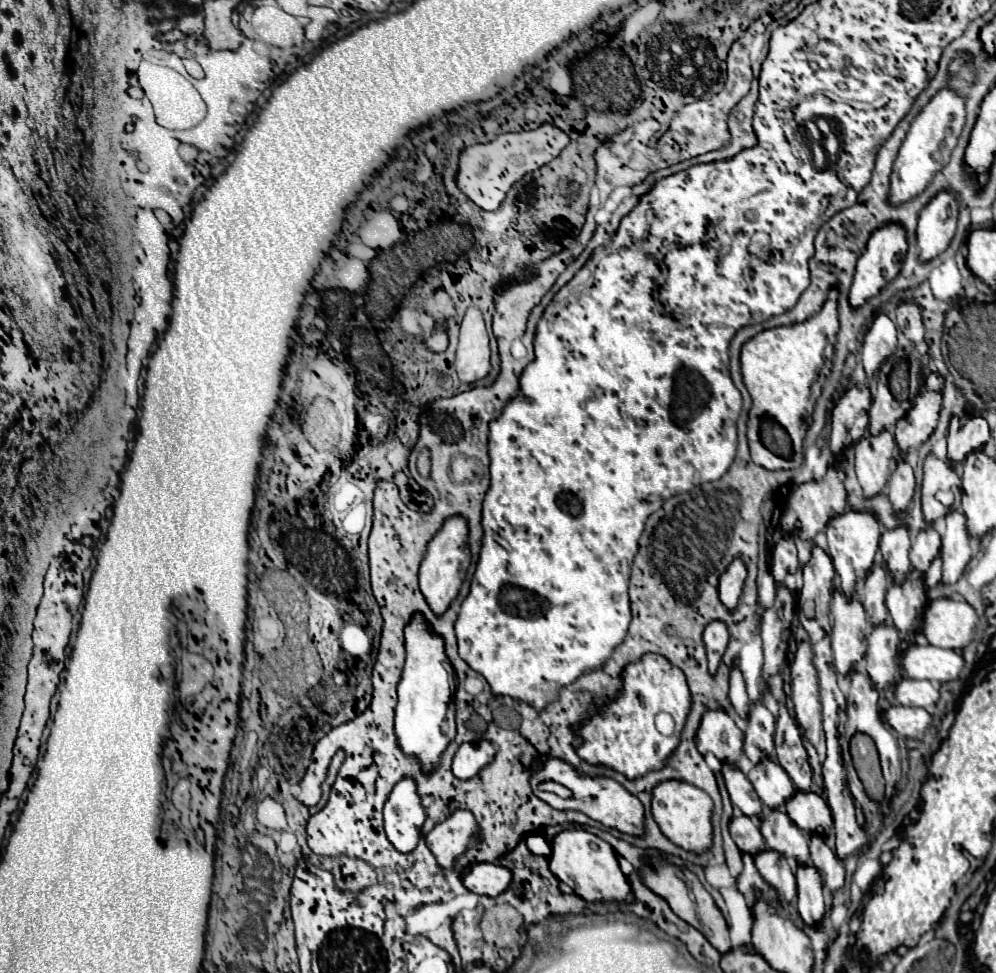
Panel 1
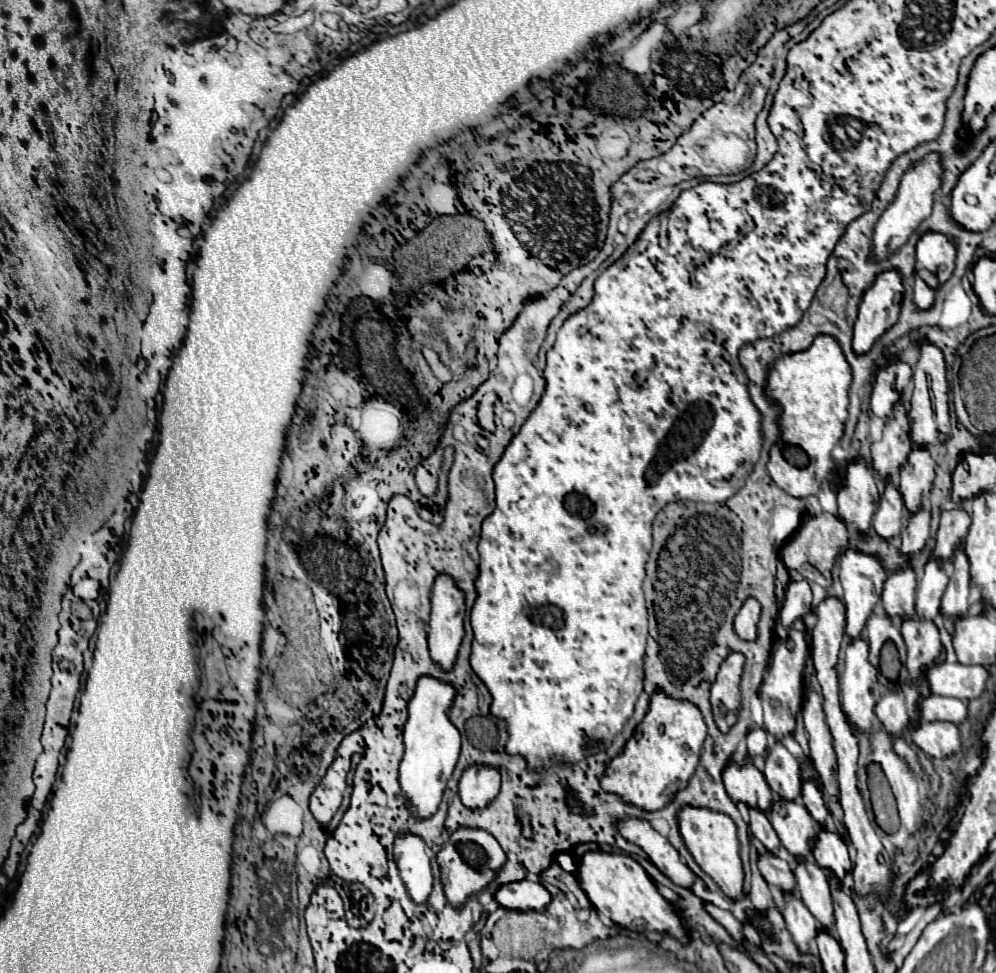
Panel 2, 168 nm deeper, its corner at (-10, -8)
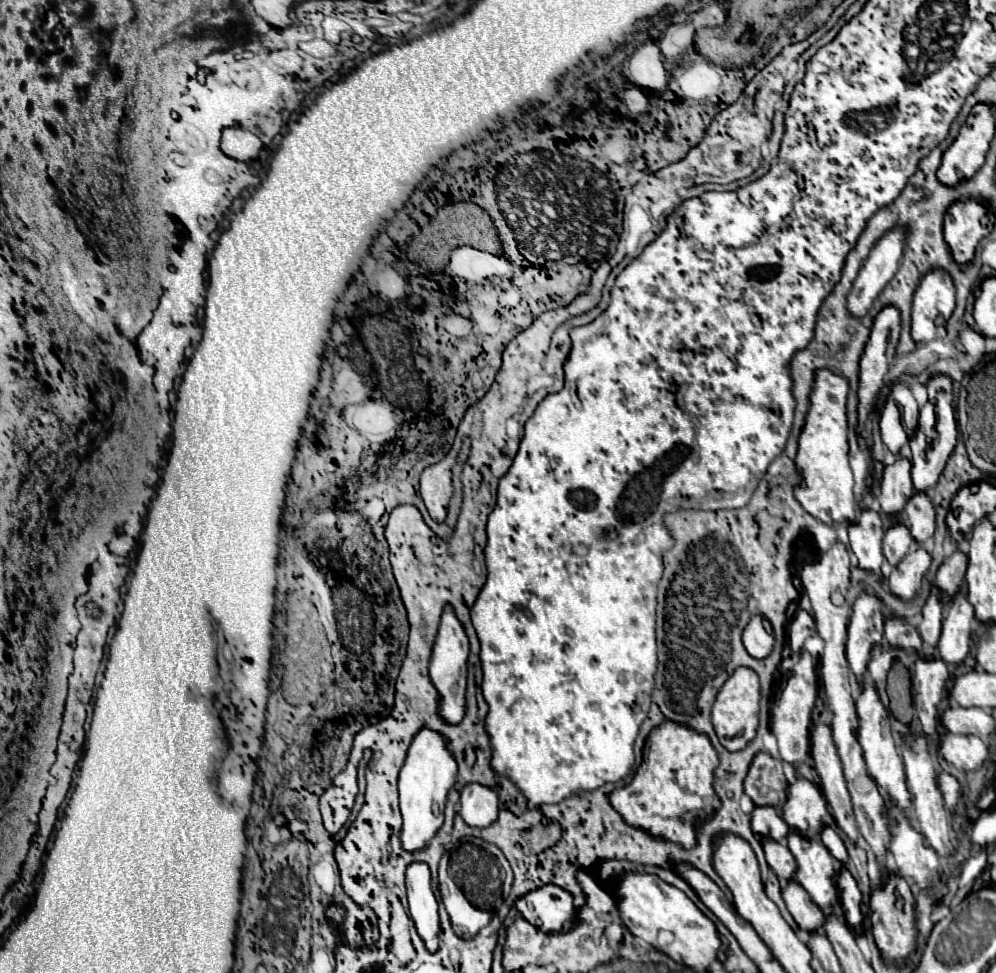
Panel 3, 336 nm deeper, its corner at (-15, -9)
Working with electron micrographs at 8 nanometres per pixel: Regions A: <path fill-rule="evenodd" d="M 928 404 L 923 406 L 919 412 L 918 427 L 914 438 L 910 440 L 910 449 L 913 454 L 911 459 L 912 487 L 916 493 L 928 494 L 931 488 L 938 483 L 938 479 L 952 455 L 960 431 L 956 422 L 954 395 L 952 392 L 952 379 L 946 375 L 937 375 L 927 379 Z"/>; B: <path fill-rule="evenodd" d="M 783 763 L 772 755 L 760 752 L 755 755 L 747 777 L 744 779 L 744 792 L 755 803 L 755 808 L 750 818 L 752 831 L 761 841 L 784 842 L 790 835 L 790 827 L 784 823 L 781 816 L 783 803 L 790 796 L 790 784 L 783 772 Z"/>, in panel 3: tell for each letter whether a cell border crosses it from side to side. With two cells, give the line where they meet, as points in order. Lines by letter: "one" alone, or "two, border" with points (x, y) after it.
A: one
B: two, border (755, 806), (768, 805), (780, 811)

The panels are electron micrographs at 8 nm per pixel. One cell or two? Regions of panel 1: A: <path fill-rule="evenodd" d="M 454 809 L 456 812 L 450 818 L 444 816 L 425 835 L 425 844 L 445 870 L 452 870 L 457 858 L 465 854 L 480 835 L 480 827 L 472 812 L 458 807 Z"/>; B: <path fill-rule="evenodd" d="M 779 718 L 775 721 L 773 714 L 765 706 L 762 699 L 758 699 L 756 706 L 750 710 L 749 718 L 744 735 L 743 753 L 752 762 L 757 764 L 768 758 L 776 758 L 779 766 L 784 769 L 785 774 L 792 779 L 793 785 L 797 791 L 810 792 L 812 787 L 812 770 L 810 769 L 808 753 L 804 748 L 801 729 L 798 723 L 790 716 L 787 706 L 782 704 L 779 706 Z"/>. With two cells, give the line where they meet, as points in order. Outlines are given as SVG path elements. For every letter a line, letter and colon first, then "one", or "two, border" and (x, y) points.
A: one
B: two, border (775, 721), (774, 739), (775, 757)

